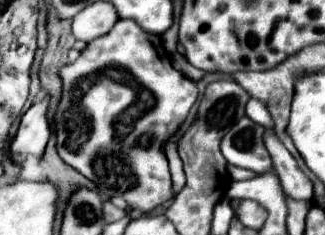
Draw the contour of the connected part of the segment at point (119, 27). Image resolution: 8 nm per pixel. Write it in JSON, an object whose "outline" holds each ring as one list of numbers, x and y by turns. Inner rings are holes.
{"outline":[[119,19,111,33,91,41,75,63,61,69,61,79,63,97,55,115,57,151,61,159,91,179,103,195,113,197,121,193,129,207,141,209,143,213,149,213,171,199,173,181,163,147,197,101,197,85,173,69,161,37,143,31,131,19]]}

